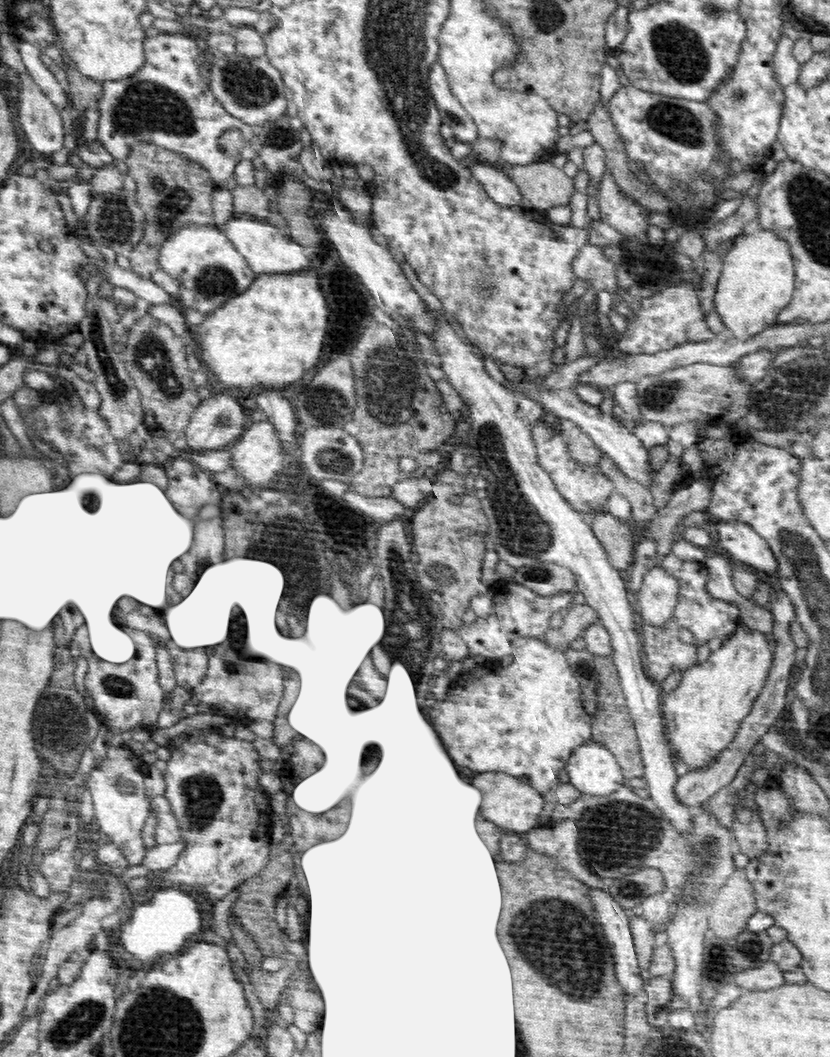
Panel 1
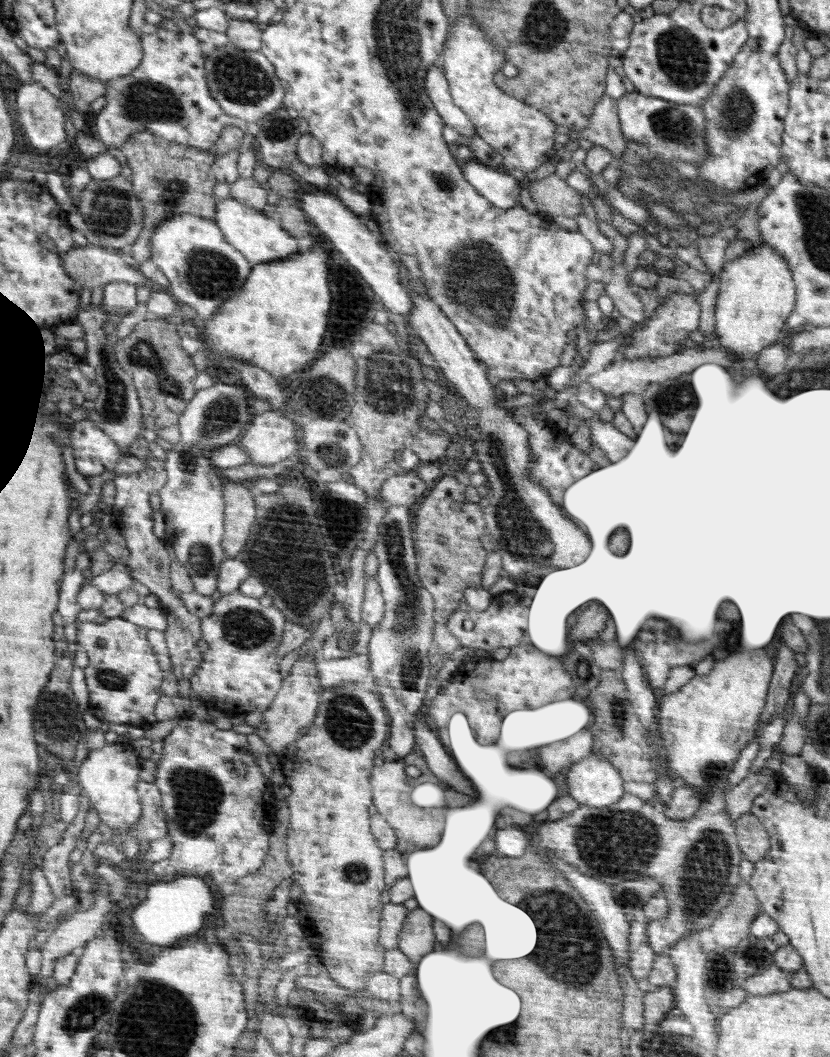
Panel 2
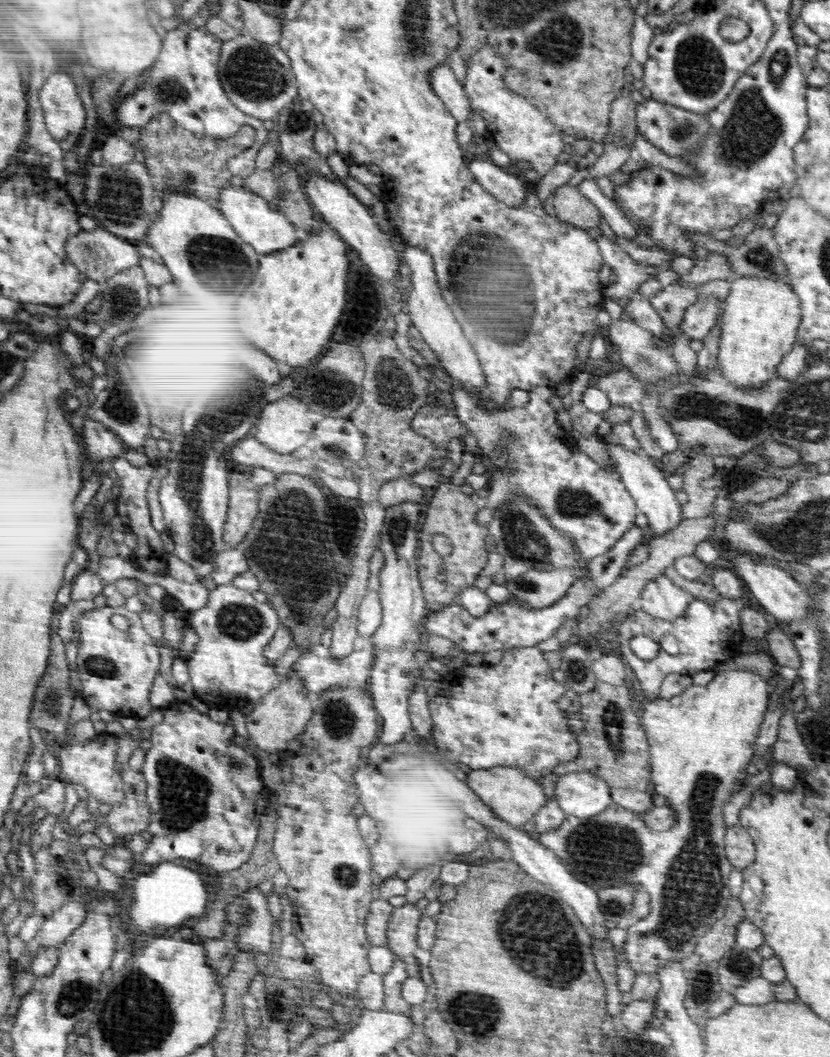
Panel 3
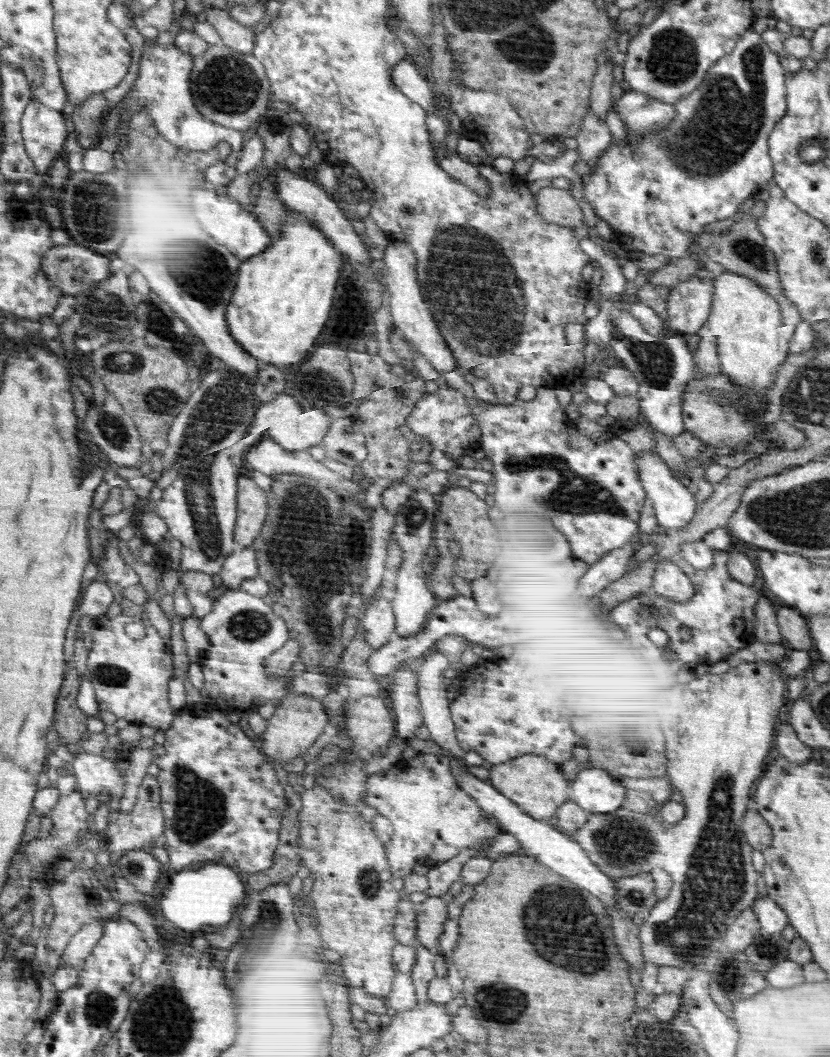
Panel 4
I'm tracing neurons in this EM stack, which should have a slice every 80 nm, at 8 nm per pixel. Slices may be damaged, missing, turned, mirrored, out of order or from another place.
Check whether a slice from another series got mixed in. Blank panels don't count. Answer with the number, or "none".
none

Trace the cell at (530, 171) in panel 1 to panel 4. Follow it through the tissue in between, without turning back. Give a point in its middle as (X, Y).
(562, 209)

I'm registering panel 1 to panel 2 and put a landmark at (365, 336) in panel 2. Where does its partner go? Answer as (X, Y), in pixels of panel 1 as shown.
(367, 343)

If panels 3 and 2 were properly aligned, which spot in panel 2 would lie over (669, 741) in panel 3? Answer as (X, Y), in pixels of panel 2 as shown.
(677, 731)

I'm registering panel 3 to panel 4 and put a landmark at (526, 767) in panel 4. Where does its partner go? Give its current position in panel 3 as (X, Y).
(508, 773)

